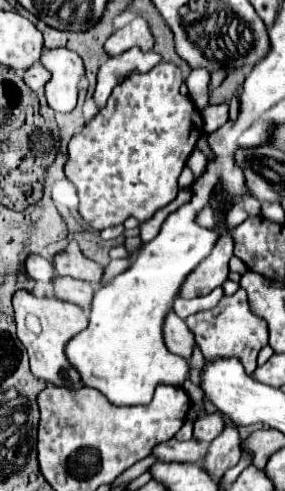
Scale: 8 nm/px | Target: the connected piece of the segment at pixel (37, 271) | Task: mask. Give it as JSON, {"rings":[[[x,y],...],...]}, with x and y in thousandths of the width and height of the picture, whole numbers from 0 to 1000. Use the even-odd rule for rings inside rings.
{"rings":[[[102,519],[88,527],[88,552],[116,568],[144,568],[144,572],[186,568],[186,540],[172,527],[158,527],[144,519]]]}

